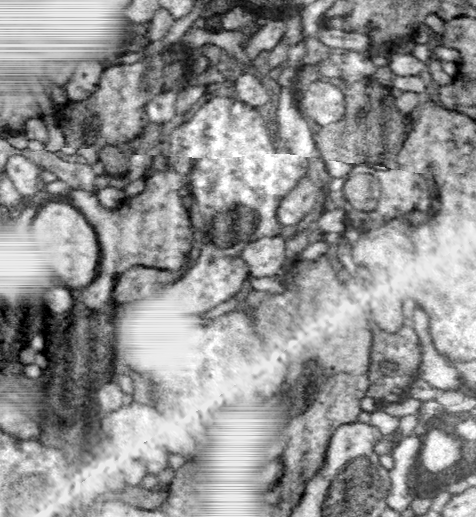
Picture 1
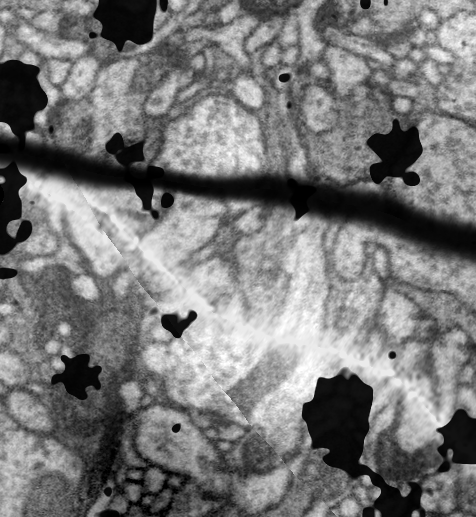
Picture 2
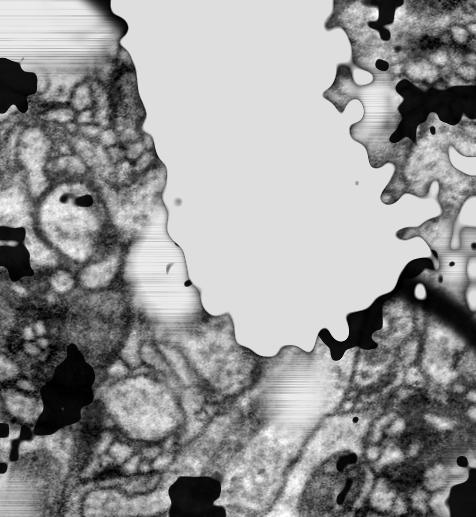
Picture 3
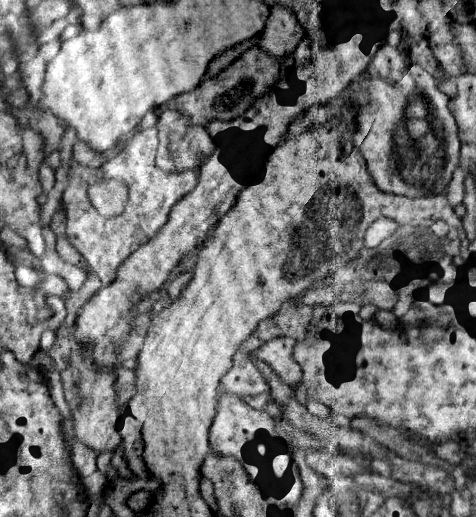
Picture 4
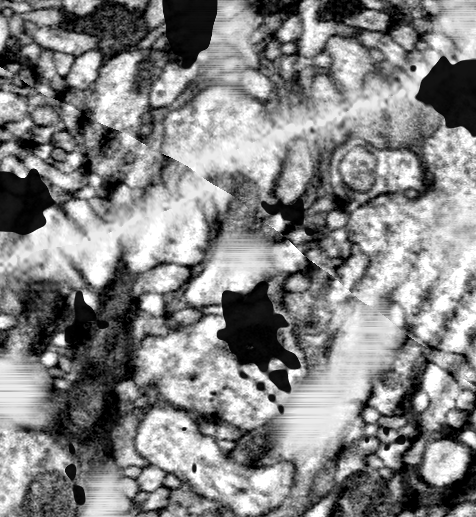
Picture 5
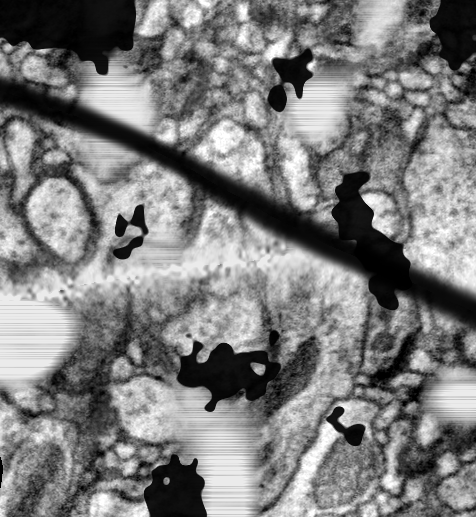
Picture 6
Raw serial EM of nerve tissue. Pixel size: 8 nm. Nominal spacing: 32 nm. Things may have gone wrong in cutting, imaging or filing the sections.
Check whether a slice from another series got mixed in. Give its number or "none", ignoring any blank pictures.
4

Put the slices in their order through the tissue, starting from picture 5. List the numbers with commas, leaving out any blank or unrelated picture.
5, 2, 1, 6, 3

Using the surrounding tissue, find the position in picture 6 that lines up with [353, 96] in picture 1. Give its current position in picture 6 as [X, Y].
[360, 116]

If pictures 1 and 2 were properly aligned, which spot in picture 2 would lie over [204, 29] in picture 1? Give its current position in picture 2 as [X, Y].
[200, 23]

